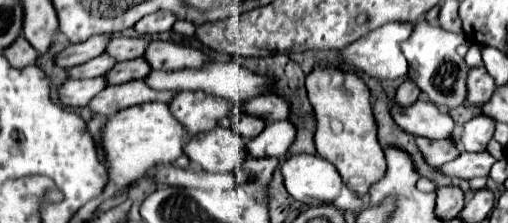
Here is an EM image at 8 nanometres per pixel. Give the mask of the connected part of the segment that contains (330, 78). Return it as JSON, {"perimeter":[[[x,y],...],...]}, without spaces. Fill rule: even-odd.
{"perimeter":[[[316,65],[306,77],[306,89],[318,117],[318,129],[314,135],[318,155],[338,169],[352,191],[366,195],[386,173],[386,159],[376,141],[376,121],[372,117],[368,85],[352,71],[342,71],[336,65]]]}

